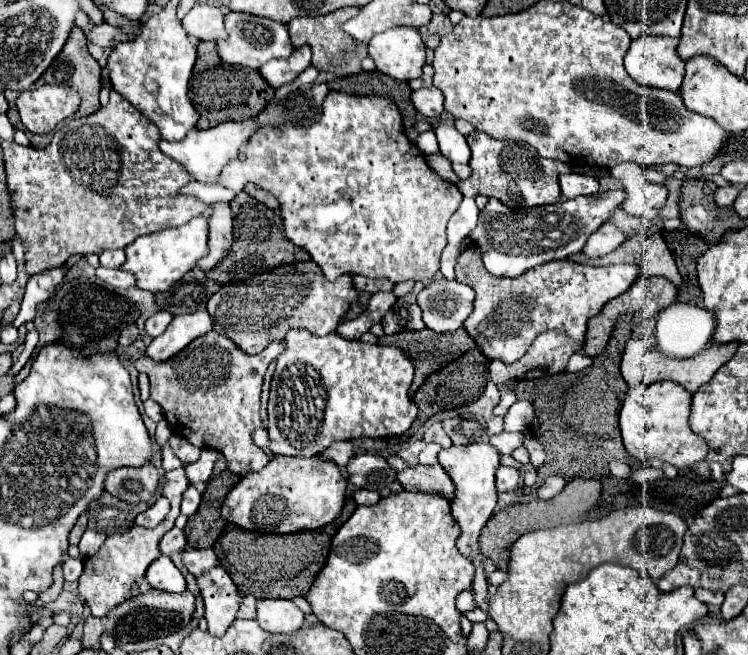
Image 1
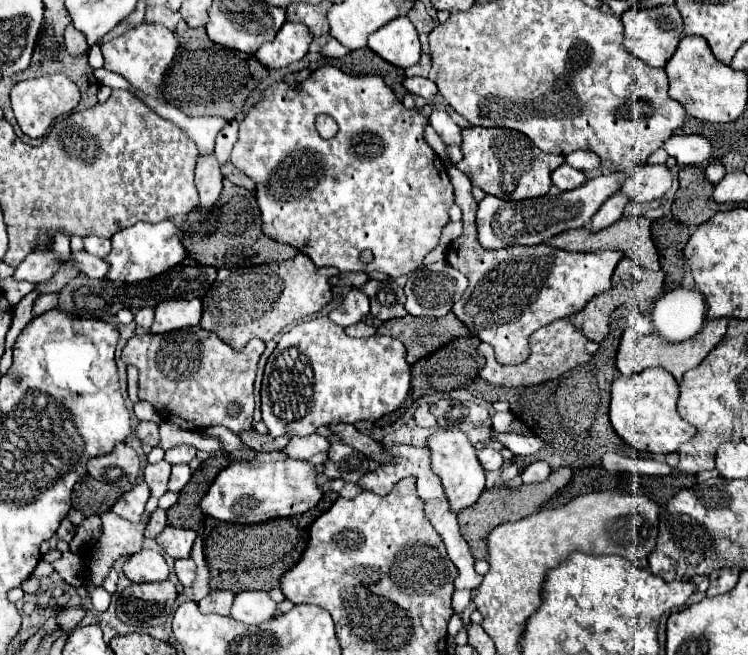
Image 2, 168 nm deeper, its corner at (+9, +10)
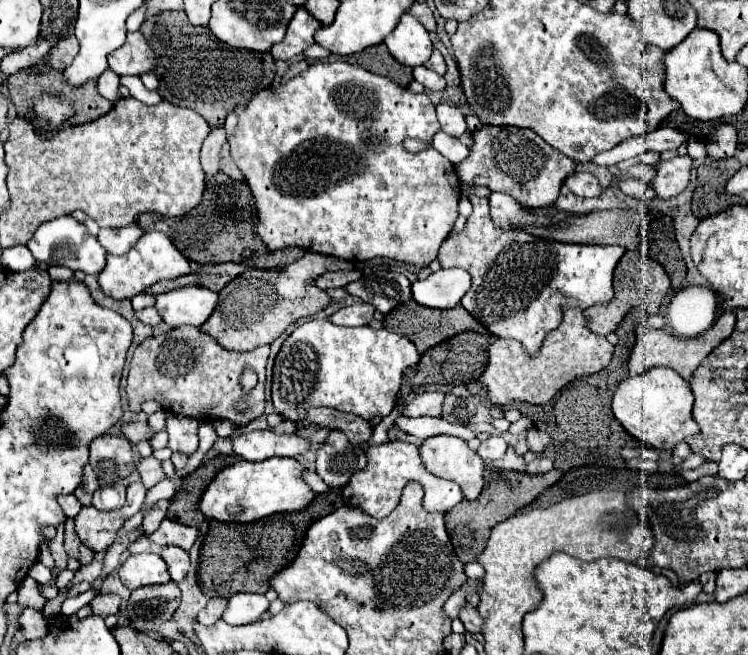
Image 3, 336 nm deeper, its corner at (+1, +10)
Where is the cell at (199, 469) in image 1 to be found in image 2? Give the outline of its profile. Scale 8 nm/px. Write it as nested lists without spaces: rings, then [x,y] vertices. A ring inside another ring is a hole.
[[[174,446],[174,448],[166,450],[164,460],[170,464],[188,464],[194,456],[196,456],[194,446]]]

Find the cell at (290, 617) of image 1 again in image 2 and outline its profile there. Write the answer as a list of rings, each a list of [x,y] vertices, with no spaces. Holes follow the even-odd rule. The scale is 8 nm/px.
[[[238,592],[230,616],[244,624],[262,624],[276,616],[276,602],[266,592]]]

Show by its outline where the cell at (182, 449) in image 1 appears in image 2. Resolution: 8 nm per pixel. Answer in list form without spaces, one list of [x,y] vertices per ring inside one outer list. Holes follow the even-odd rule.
[[[140,422],[136,426],[136,438],[142,444],[158,446],[158,424],[156,422]]]

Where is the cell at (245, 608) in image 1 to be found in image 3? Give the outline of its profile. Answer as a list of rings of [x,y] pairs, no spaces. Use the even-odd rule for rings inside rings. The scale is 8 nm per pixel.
[[[220,596],[210,598],[208,606],[198,614],[200,624],[214,624],[216,620],[220,620],[222,614],[224,614],[224,610],[226,610],[226,606],[228,606],[226,598],[220,598]]]

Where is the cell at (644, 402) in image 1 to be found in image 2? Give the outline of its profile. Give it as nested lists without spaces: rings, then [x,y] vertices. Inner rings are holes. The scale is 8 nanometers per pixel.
[[[648,368],[630,378],[620,376],[612,382],[610,420],[618,436],[637,451],[652,454],[676,452],[680,444],[694,436],[694,426],[684,422],[676,412],[678,382],[664,368]]]

